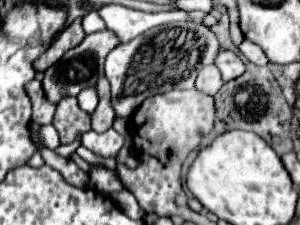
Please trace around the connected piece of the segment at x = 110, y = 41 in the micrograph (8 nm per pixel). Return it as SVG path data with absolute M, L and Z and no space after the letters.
M102 30L102 32L88 34L76 48L68 50L54 66L50 66L44 72L42 86L44 86L46 98L52 104L58 104L58 100L62 100L64 96L78 96L84 88L94 86L96 80L100 78L100 70L104 74L104 60L108 56L108 52L114 50L118 44L120 44L120 40L118 40L118 36L112 30Z

